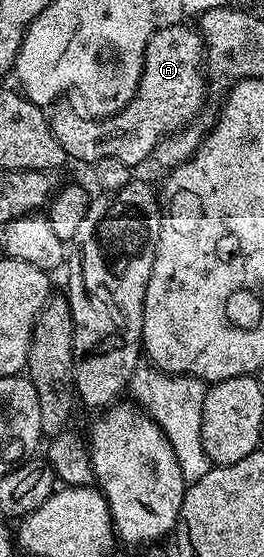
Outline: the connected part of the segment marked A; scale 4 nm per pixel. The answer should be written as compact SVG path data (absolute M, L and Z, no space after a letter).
M175 22L179 23L160 26L147 42L139 91L125 109L116 115L102 117L78 115L59 106L50 112L51 132L57 141L61 141L61 149L65 149L68 160L94 165L103 158L116 158L127 167L138 168L138 163L146 159L148 162L154 156L155 147L163 136L180 131L198 116L195 114L202 109L209 86L205 78L203 38L194 26L186 27L183 24L186 22Z

